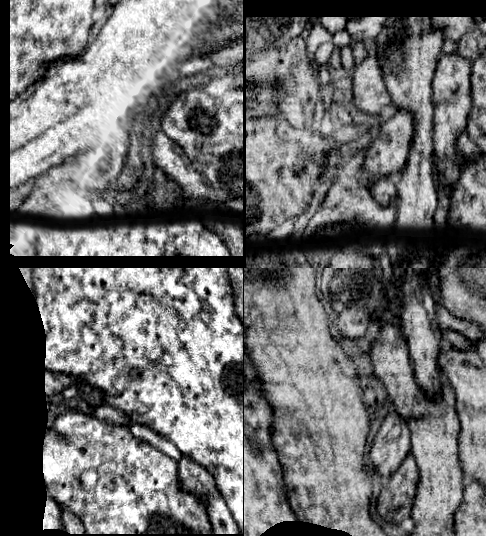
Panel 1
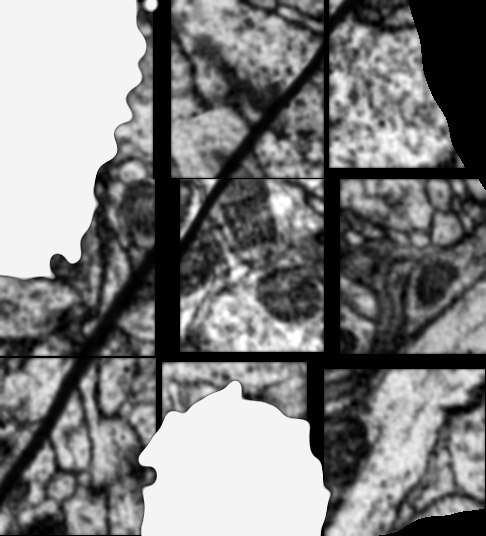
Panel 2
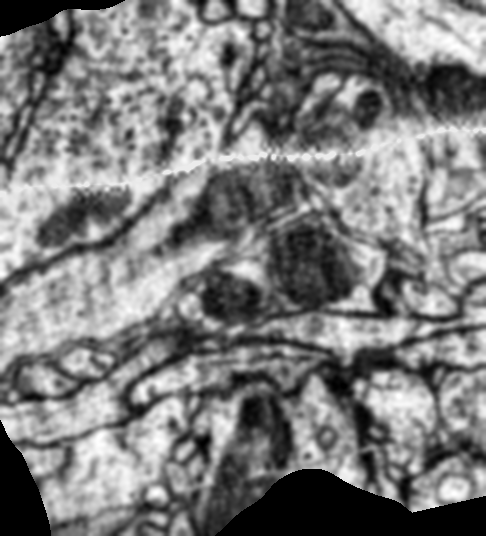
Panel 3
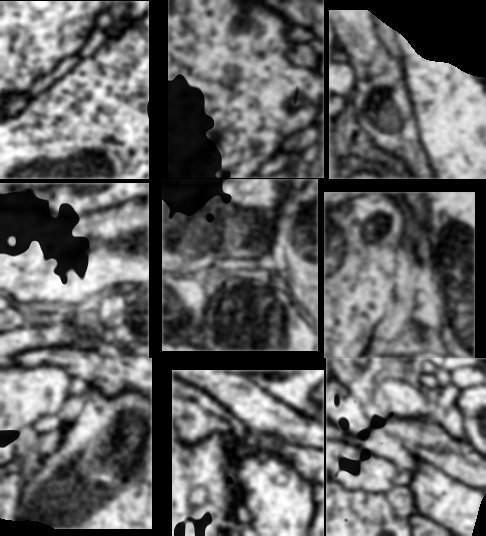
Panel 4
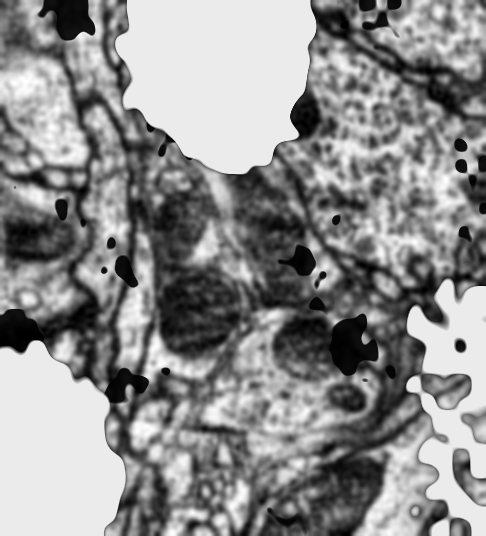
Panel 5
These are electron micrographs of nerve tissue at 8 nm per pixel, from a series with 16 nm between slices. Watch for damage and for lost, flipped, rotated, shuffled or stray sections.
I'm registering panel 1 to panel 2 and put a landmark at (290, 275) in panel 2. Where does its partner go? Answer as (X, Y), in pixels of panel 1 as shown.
(236, 194)

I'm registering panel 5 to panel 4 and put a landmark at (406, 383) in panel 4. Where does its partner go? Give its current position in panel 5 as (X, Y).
(196, 471)

